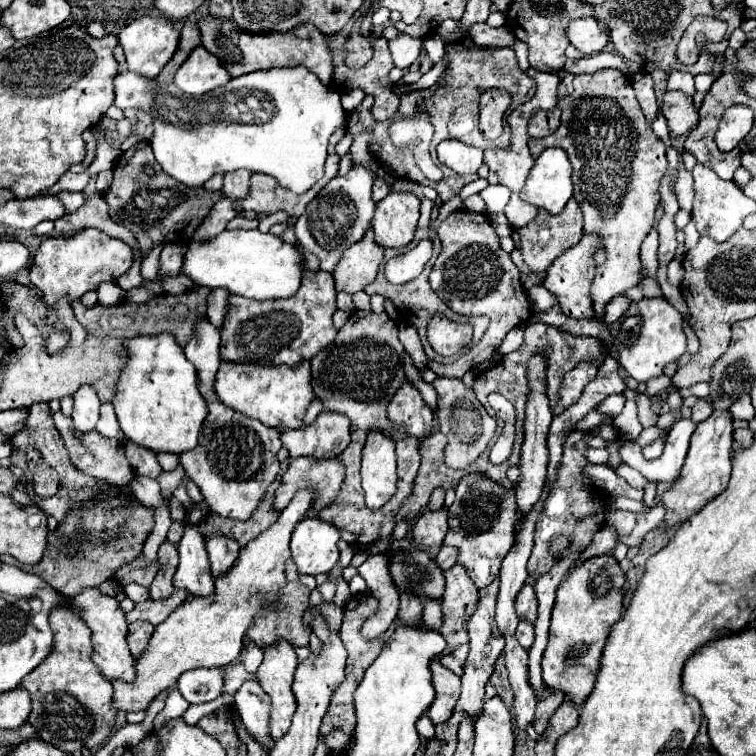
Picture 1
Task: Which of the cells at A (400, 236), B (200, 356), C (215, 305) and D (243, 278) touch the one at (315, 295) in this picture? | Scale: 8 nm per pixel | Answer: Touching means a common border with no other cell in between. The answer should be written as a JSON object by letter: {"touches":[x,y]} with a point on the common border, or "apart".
{"A":"apart","B":{"touches":[219,344]},"C":{"touches":[226,311]},"D":{"touches":[271,299]}}

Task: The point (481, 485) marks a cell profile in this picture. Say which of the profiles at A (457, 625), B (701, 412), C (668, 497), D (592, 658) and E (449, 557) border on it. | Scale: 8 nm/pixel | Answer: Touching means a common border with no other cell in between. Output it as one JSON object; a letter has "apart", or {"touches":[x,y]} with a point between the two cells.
{"A":{"touches":[468,575]},"B":"apart","C":"apart","D":"apart","E":{"touches":[455,549]}}

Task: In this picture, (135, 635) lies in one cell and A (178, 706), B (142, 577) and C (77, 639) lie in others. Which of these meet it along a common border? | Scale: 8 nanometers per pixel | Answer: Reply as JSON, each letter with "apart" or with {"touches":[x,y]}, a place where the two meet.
{"A":"apart","B":"apart","C":"apart"}

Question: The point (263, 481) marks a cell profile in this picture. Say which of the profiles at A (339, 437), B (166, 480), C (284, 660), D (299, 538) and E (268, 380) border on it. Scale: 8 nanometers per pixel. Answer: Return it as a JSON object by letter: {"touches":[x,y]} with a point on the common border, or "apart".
{"A":{"touches":[280,438]},"B":{"touches":[184,470]},"C":"apart","D":"apart","E":{"touches":[246,415]}}

